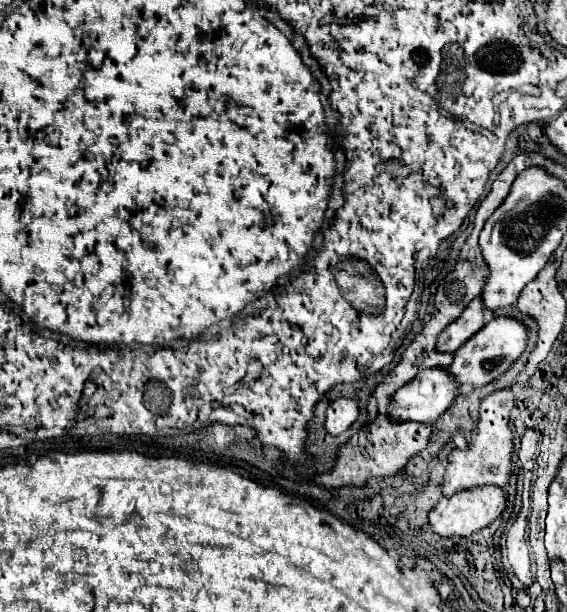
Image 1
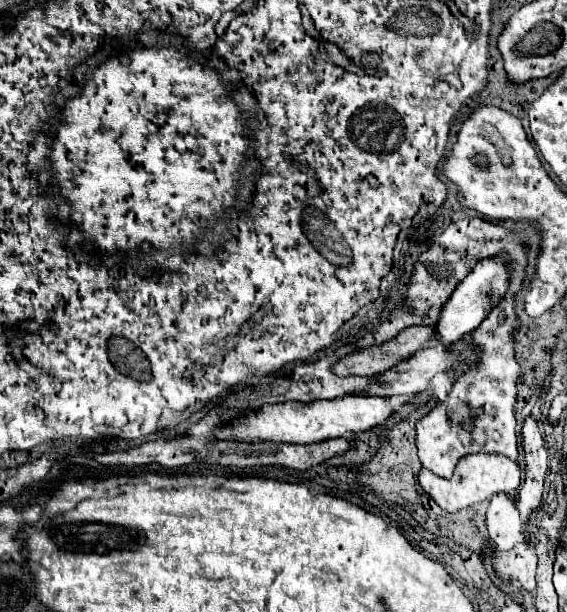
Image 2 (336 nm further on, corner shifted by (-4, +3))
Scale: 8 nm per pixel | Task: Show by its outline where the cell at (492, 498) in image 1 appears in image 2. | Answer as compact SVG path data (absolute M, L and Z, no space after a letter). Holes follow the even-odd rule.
M470 454L464 456L456 470L454 476L444 480L432 472L428 472L426 468L420 470L418 474L418 482L424 488L424 492L446 512L458 512L464 510L476 502L482 500L490 500L494 494L512 494L518 484L520 484L520 468L514 460L502 456L502 454Z

